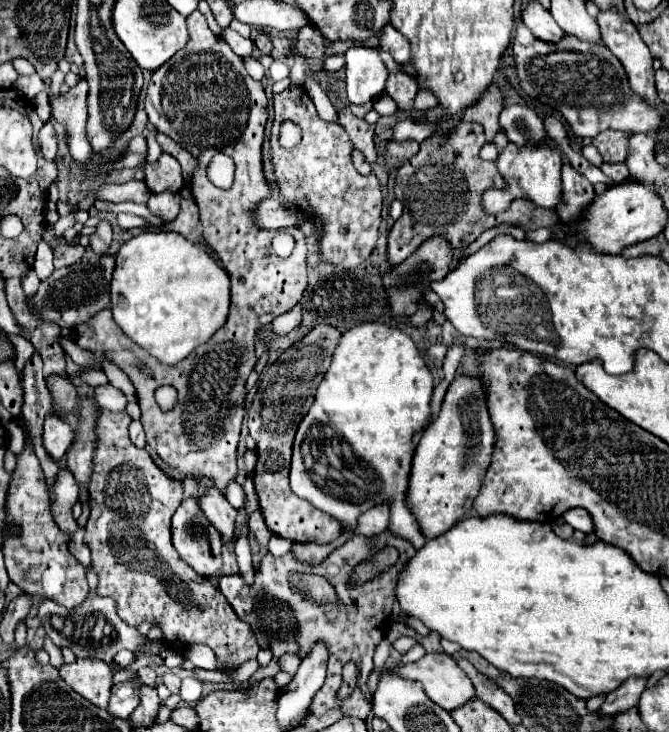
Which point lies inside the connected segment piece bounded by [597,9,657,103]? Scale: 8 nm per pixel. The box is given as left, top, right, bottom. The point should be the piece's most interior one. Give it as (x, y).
(622, 38)

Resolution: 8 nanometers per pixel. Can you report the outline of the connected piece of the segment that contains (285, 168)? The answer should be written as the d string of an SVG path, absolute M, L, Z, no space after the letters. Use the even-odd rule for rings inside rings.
M289 85L283 93L277 93L273 99L275 99L275 121L273 121L273 131L271 131L271 155L273 155L277 185L281 193L287 197L287 201L291 203L291 209L309 211L315 217L325 221L325 225L315 225L317 229L323 231L321 241L319 241L321 259L339 267L347 267L347 269L357 267L371 255L375 241L377 241L383 201L379 180L374 174L363 176L357 173L357 169L351 163L353 143L349 141L349 135L345 133L341 125L327 123L317 115L313 101L303 87ZM285 119L297 123L303 129L303 141L291 151L283 151L283 147L279 145L279 125Z

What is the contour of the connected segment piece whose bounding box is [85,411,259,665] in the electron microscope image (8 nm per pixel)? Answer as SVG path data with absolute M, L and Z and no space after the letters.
M103 411L97 419L97 449L93 457L93 475L89 483L91 497L91 517L87 523L85 545L91 551L93 569L99 577L97 593L113 597L117 603L119 617L129 625L139 625L143 621L159 621L165 641L175 647L189 647L195 643L209 645L221 661L241 665L247 659L257 657L259 643L253 629L241 621L231 605L225 601L223 593L205 577L195 573L171 545L171 517L183 499L183 485L169 479L149 457L145 449L137 449L127 433L131 417L125 411L113 413Z

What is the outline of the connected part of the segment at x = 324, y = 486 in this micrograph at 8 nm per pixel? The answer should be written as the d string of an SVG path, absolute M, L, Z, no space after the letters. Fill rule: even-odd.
M375 321L345 331L315 403L295 435L290 467L293 493L341 521L343 529L351 529L367 509L387 503L391 505L389 531L421 549L427 539L407 507L405 495L415 453L413 435L431 417L433 387L433 375L407 333ZM311 427L315 427L315 447L319 443L319 449L303 447Z

